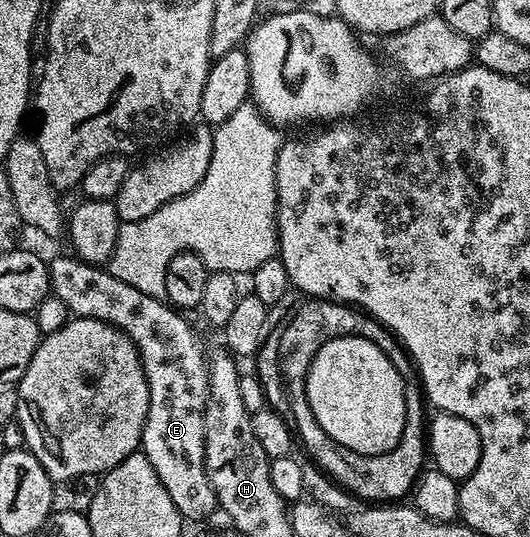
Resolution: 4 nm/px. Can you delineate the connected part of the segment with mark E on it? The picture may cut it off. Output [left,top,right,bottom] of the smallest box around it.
[49,254,219,521]

